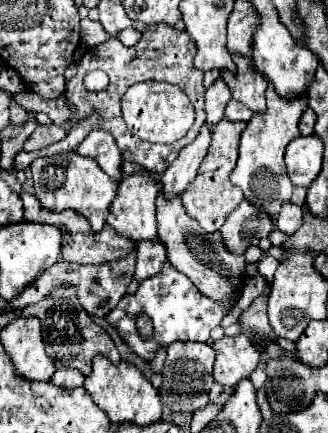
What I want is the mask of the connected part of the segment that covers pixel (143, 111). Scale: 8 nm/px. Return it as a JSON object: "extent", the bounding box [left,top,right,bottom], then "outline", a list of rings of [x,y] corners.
{"extent":[123,82,195,144],"outline":[[[139,82],[131,86],[123,96],[123,118],[129,130],[141,140],[173,144],[187,134],[195,120],[195,112],[183,90],[167,82]]]}

